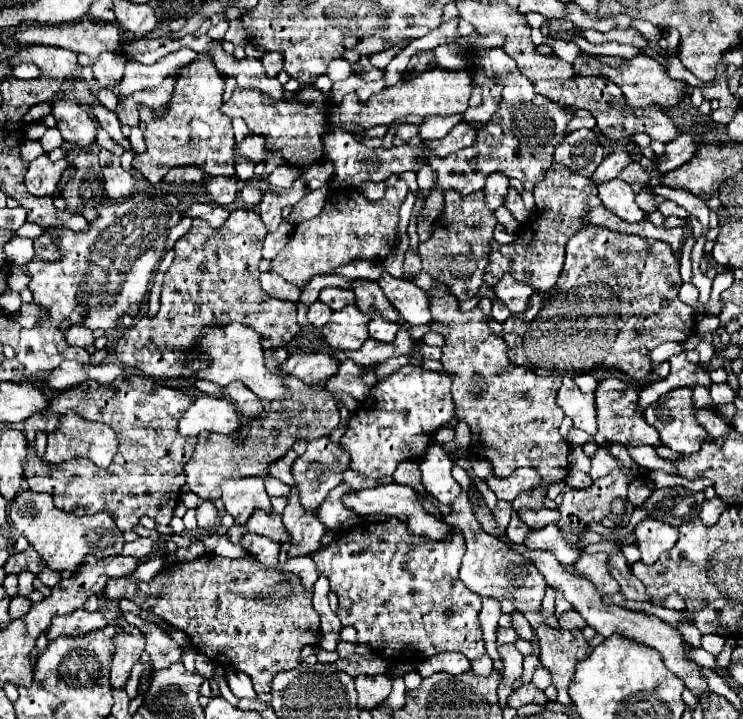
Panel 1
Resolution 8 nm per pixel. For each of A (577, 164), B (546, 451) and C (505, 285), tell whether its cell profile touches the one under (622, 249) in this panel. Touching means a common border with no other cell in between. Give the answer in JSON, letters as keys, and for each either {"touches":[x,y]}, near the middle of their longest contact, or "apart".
{"A":"apart","B":{"touches":[504,341]},"C":{"touches":[525,307]}}

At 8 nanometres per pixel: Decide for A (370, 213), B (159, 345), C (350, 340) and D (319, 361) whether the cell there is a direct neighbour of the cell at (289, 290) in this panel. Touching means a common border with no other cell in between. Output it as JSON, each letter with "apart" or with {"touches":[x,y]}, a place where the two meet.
{"A":{"touches":[286,279]},"B":{"touches":[273,295]},"C":"apart","D":"apart"}

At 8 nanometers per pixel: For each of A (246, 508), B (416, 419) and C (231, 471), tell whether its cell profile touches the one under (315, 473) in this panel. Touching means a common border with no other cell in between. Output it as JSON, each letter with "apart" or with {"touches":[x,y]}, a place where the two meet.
{"A":"apart","B":{"touches":[346,453]},"C":{"touches":[317,438]}}

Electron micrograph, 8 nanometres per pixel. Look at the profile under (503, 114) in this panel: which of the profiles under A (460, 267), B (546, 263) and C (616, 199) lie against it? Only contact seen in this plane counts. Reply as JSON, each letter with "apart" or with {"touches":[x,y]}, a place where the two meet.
{"A":{"touches":[461,193]},"B":{"touches":[545,173]},"C":"apart"}

